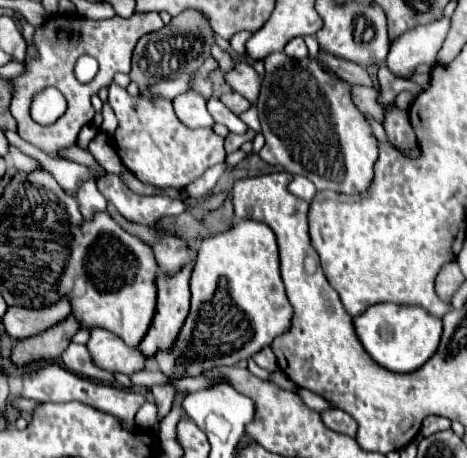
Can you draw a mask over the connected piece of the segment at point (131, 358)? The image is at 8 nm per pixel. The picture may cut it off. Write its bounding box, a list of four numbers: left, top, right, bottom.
[87,327,147,375]

